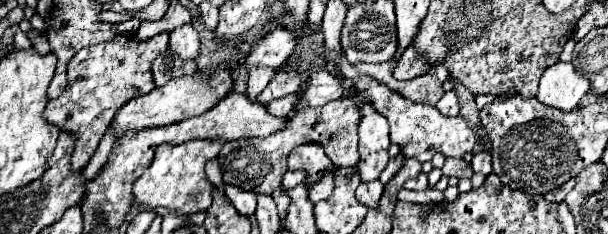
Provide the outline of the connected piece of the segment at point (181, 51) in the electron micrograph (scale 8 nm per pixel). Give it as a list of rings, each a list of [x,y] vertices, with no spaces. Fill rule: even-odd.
[[[190,23],[176,27],[174,31],[170,31],[170,47],[182,59],[196,59],[198,57],[198,49],[200,49],[198,31]]]

